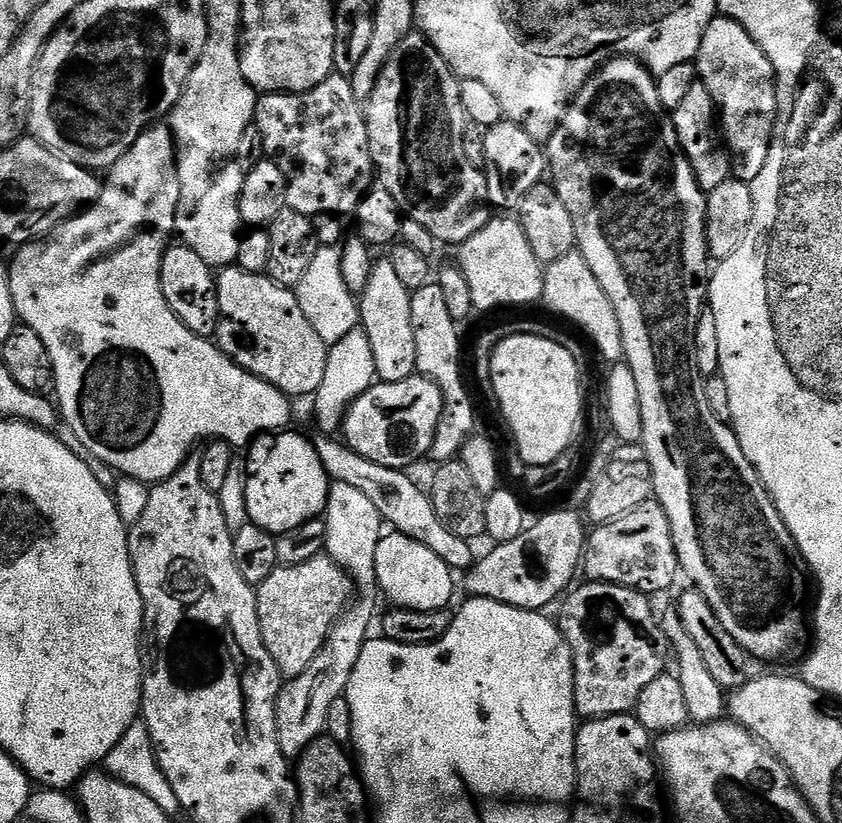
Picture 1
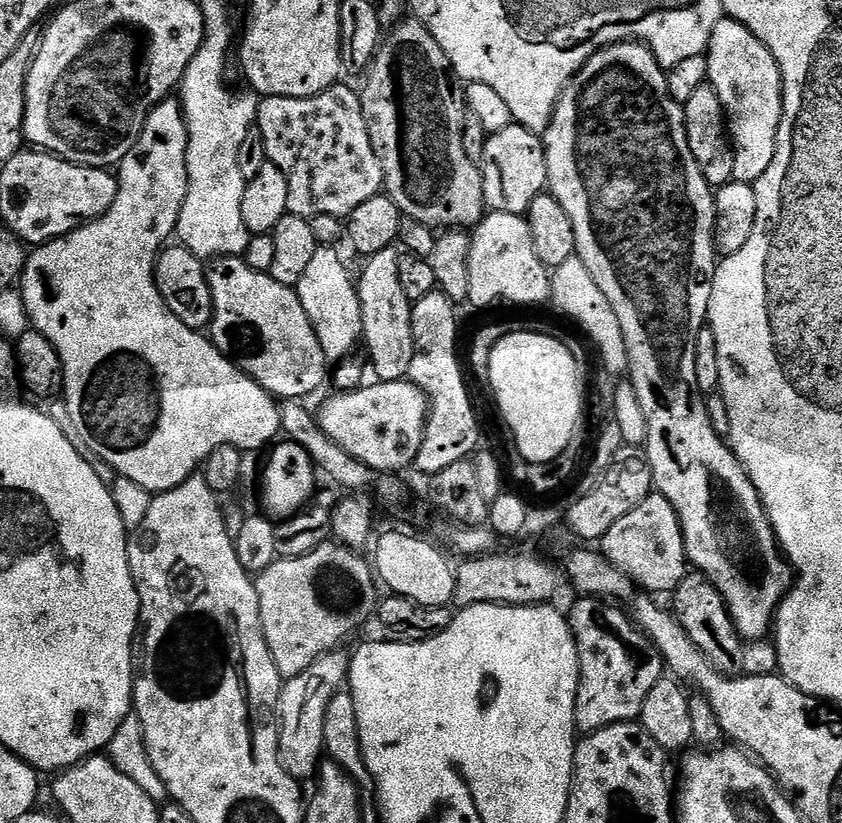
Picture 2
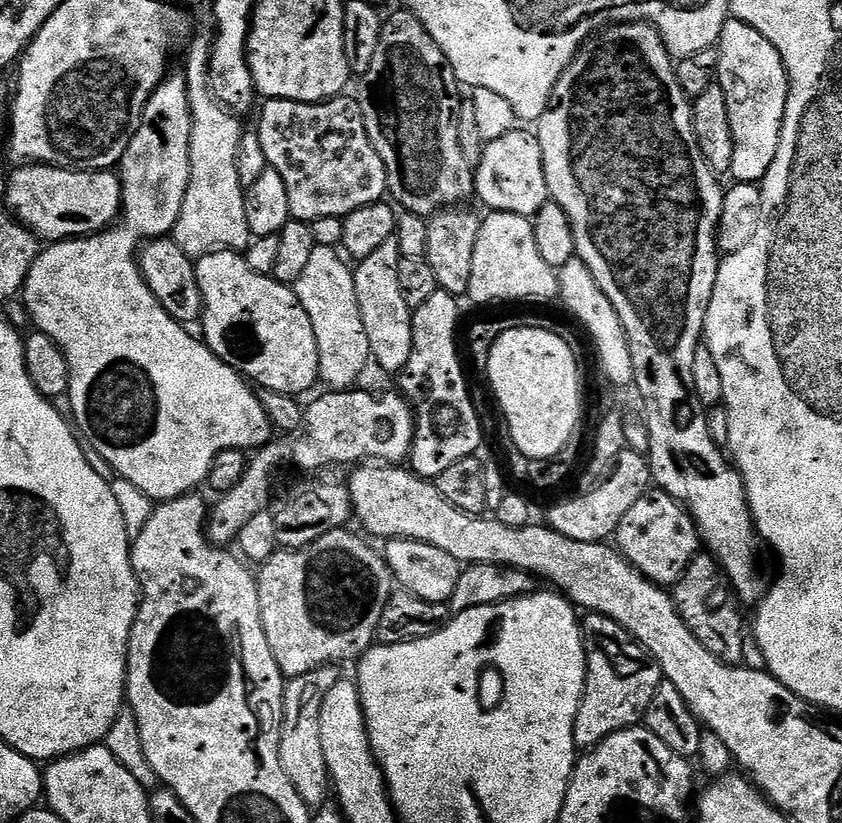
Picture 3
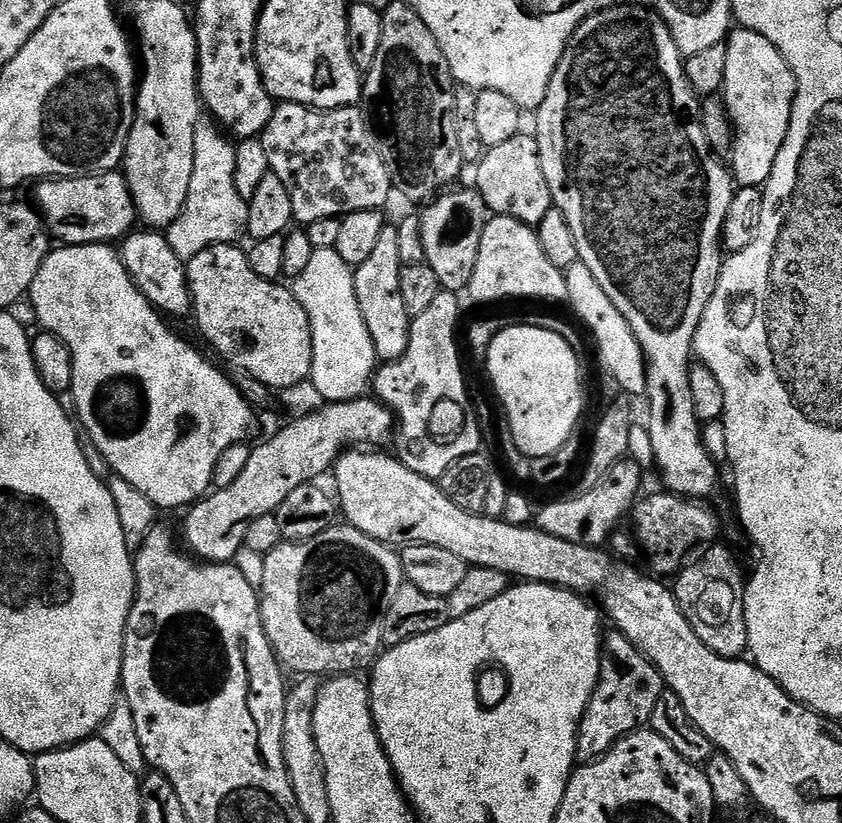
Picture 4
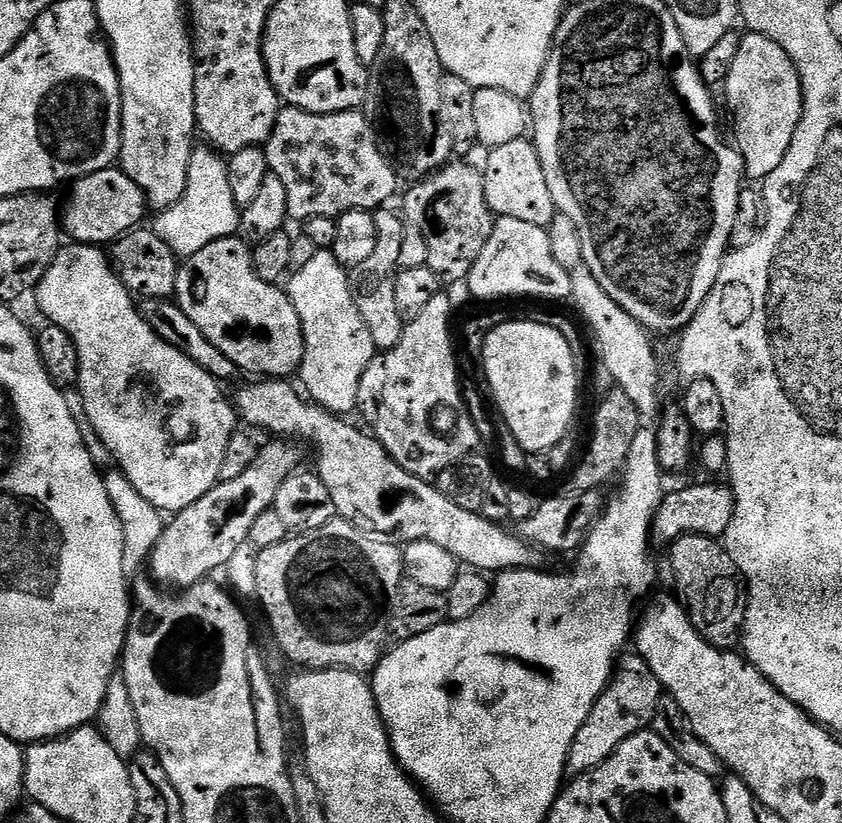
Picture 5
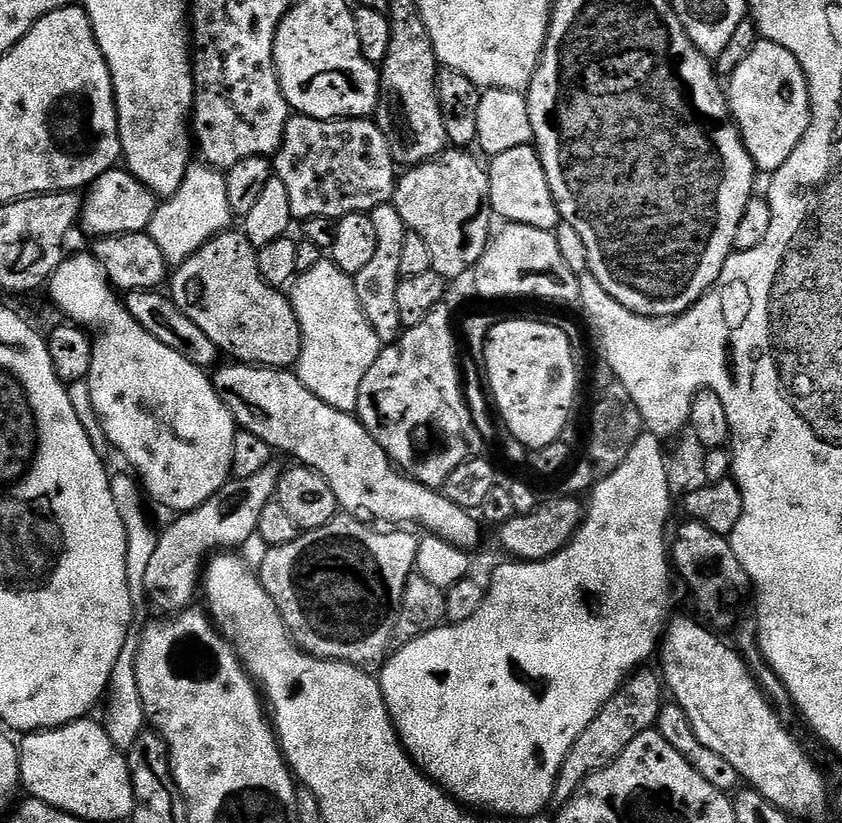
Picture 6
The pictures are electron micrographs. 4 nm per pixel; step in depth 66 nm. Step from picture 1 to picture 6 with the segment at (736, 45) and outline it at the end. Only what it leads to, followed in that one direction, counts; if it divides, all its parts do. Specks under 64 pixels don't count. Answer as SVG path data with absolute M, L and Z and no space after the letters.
M757 39L754 50L727 77L726 95L731 119L757 169L765 174L776 172L794 154L808 129L808 80L798 58L773 40Z

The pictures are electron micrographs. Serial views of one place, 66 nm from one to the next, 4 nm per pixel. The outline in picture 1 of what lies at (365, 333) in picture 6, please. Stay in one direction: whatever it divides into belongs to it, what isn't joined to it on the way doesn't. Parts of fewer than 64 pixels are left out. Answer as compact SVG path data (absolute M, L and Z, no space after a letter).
M317 247L314 262L302 274L294 289L298 298L298 306L302 306L302 314L306 314L306 322L314 326L318 338L329 346L342 342L350 330L360 324L360 305L357 293L346 286L346 278L342 278L342 258L340 248Z

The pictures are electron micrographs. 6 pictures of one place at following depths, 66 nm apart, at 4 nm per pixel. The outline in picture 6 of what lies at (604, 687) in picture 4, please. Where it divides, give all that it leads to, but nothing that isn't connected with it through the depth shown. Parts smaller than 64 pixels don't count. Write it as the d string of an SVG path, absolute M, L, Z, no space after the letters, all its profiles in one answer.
M644 671L633 672L614 694L614 698L606 702L594 722L590 722L590 726L586 726L586 730L578 734L578 742L570 746L570 754L566 754L566 762L556 779L551 801L553 805L565 804L578 790L578 786L582 786L582 782L590 778L590 774L613 764L622 754L622 750L626 750L626 746L630 746L630 742L638 738L638 734L655 729L662 703L662 680L657 673L655 676L652 672Z

